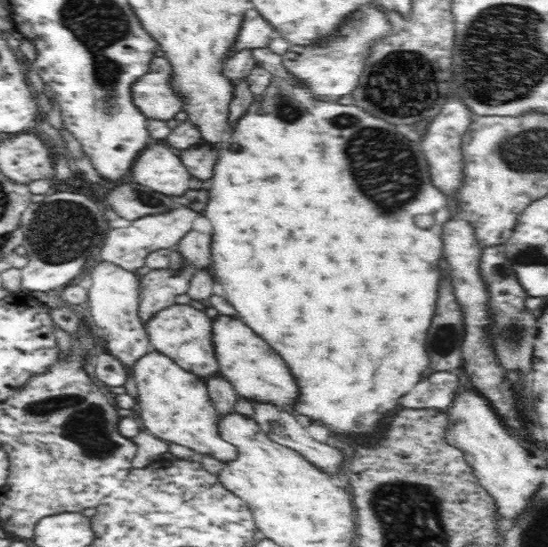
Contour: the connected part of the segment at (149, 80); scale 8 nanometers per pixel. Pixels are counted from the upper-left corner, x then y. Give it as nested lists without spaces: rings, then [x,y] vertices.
[[[154,58],[154,64],[150,63],[150,70],[144,76],[138,78],[138,86],[134,86],[134,104],[146,114],[148,120],[170,120],[174,118],[184,107],[184,97],[178,95],[170,86],[170,76],[172,76],[172,65],[166,58]]]

